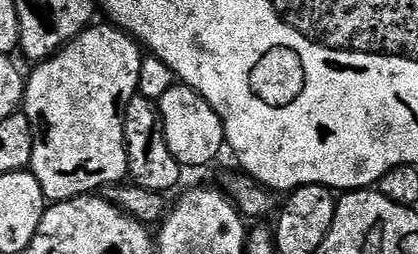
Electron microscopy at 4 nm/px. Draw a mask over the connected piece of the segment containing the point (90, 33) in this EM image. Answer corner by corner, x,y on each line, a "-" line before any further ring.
97,25
82,30
52,58
38,61
34,65
37,67
27,74
23,113
33,129
33,151
29,166
50,203
66,202
68,198
84,198
99,192
104,186
124,183
127,178
126,142
121,138
117,140
117,146
112,146
109,141
116,134
118,137
119,128
124,127
127,104
138,97
143,50
137,39
118,26

